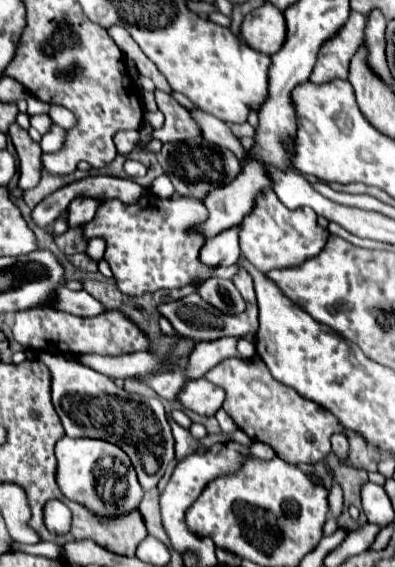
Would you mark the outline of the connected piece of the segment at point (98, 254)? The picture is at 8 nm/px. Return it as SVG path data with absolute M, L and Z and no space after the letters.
M92 238L92 240L88 242L86 254L88 254L94 262L100 262L100 260L102 260L102 256L104 256L104 248L106 248L104 240L100 240L100 238Z

